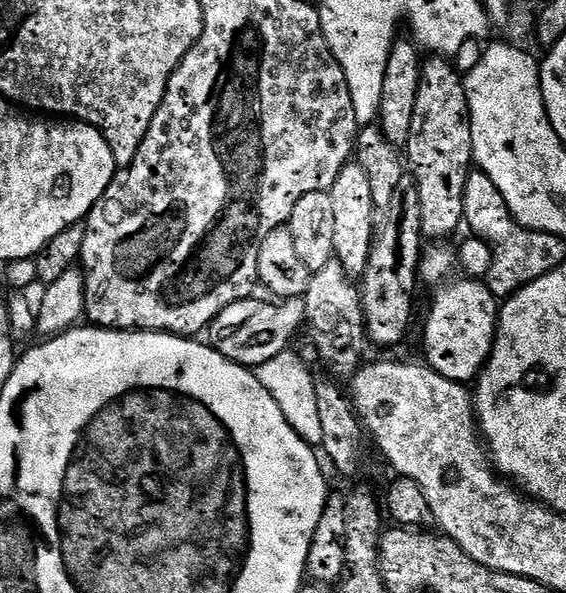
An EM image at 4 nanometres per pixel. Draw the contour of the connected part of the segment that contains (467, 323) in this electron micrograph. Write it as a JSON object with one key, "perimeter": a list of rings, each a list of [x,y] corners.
{"perimeter":[[[461,277],[455,283],[439,289],[434,297],[434,304],[430,307],[430,320],[426,323],[426,359],[425,362],[444,377],[457,383],[469,384],[477,380],[480,372],[485,368],[491,351],[497,340],[499,300],[485,282],[473,277]]]}

